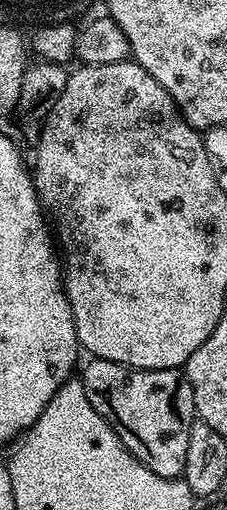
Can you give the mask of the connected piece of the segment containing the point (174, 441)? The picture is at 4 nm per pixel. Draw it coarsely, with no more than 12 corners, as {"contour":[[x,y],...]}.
{"contour":[[84,361],[89,404],[157,476],[182,478],[193,388],[179,370]]}

